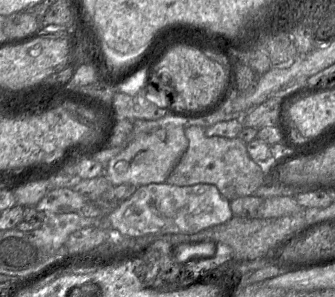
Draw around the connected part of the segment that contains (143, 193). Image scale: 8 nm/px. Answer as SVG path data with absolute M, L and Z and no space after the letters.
M163 182L139 186L131 197L118 203L105 216L105 225L107 225L115 235L126 235L130 237L140 237L148 234L192 234L208 227L224 223L233 216L230 201L221 195L215 185L198 183L191 186L176 186Z

